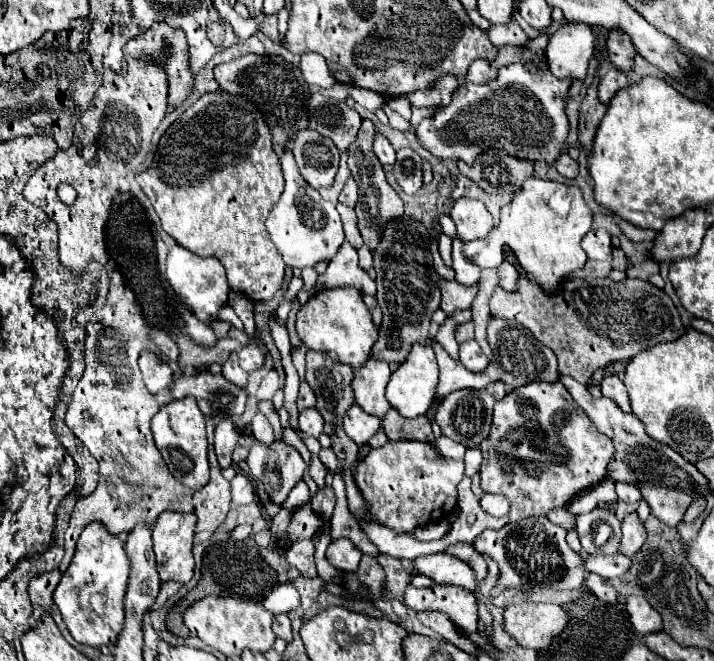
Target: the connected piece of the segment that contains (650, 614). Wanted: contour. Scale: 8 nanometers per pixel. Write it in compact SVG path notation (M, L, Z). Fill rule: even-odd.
M628 597L626 611L630 613L630 621L640 635L648 635L652 631L662 631L660 613L644 599L644 597Z

